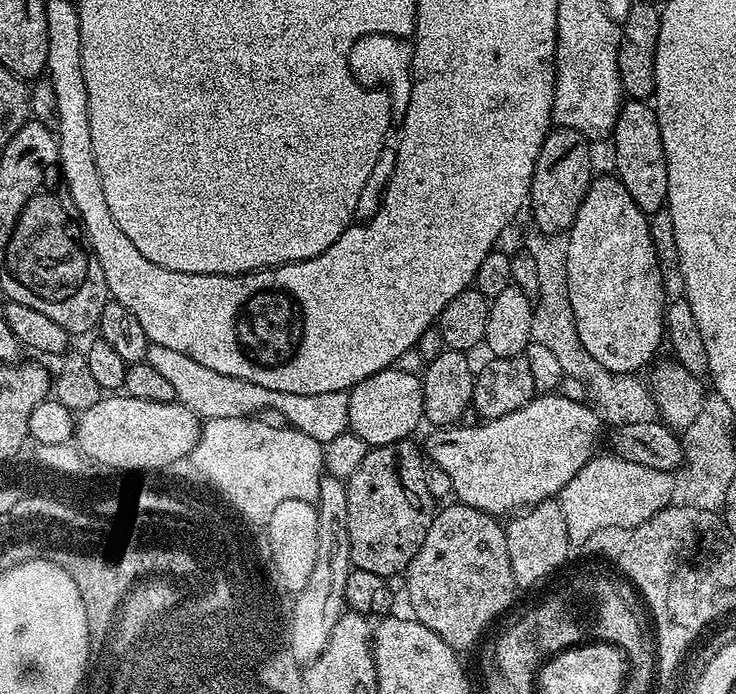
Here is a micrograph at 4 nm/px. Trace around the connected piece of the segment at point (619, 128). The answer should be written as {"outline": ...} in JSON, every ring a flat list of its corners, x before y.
{"outline":[[625,99,610,133,612,148,616,151,615,175,626,186,626,194,645,214,659,212,668,202,668,175,666,154,662,146,662,134,658,130,656,109,643,100]]}

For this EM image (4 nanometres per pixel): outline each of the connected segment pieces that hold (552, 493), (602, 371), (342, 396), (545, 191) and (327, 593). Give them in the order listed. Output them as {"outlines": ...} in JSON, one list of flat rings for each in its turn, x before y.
{"outlines":[[[558,394,537,395,526,406,514,410,510,414,502,414,502,418,475,422,461,422,433,431,433,436,426,444,426,452,435,467,446,470,450,477,452,496,466,506,474,506,486,514,497,518,527,510,540,500,559,497,560,491,597,455,596,447,600,444,600,435,606,429,605,421,595,408,583,399,571,400,568,396]],[[537,235,532,244,532,260,536,263,536,296,534,292,534,307,532,309,532,342,542,343,551,349,558,358,559,365,565,377,573,376,581,380,581,385,589,388,616,388,616,379,608,380,608,371,590,358,578,338,576,319,570,306,568,297,568,283,566,282,566,247,557,248,555,239,547,235]],[[149,343,146,362,169,380,170,386,174,386,176,391,176,400,185,404,201,421,243,416,252,418,262,409,270,408,284,414,289,426,297,428,302,434,310,434,310,438,322,445,328,444,330,438,338,438,338,434,349,431,348,392,286,394,278,390,266,390,266,386,254,386,254,382,246,382,246,378,218,374,218,370,202,366,178,350,169,350,167,346,154,343]],[[562,127,549,131,547,138,542,142,542,150,534,166,530,193,532,216,536,219,541,233,564,234,571,228,578,214,578,206,582,206,582,198,594,179,592,156,588,153,588,144,589,141,581,132]],[[327,474,321,476,319,482,319,498,316,501,316,513,318,514,318,549,315,564,310,572,310,580,302,591,294,597,294,604,290,612,289,620,286,620,285,628,292,632,293,658,299,662,311,662,315,660,316,655,326,646,330,638,330,631,337,624,337,618,343,615,345,607,345,586,347,576,349,576,351,567,349,527,347,523,347,505,346,505,347,485,345,481,336,479]]]}

